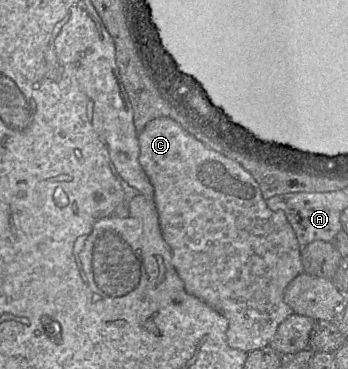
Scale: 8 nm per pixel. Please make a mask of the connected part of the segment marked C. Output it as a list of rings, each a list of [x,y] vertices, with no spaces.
[[[162,117],[150,121],[142,132],[139,133],[138,141],[138,160],[153,187],[161,232],[171,250],[172,265],[183,281],[185,290],[189,294],[201,299],[228,320],[226,338],[229,347],[248,353],[267,346],[274,337],[278,326],[294,313],[291,307],[284,302],[284,291],[296,276],[304,272],[301,247],[284,212],[282,210],[272,211],[268,208],[257,182],[238,163],[209,149],[172,119]]]

